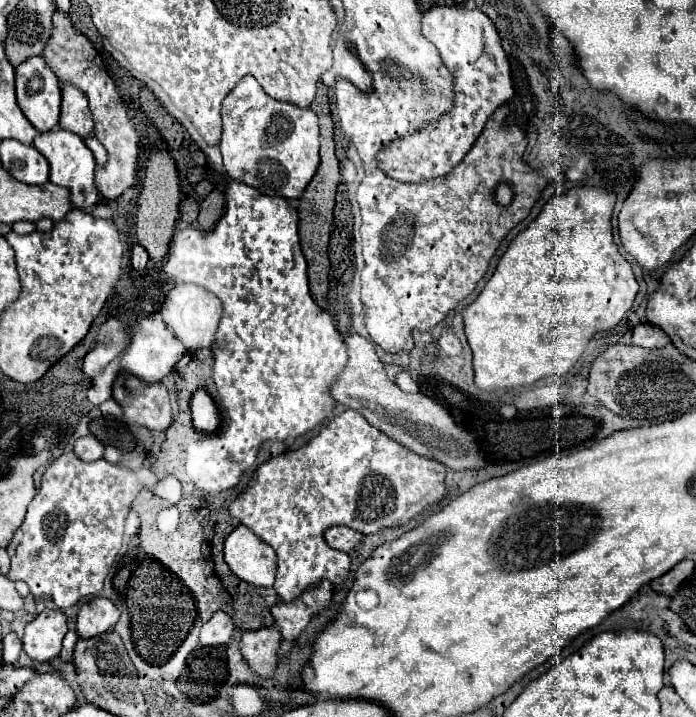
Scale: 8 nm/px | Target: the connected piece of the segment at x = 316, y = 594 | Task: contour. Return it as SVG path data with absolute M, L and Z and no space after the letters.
M325 580L319 584L321 586L313 586L311 590L305 590L303 594L299 594L293 602L279 602L271 608L275 626L281 632L281 638L295 640L305 630L309 620L329 606L333 586Z

